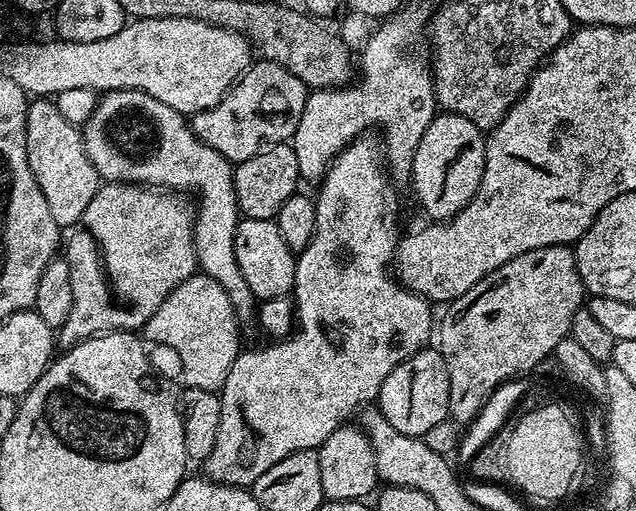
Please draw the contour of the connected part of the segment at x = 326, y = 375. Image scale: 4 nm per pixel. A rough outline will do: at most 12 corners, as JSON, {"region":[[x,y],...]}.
{"region":[[360,135],[313,197],[297,328],[244,348],[201,465],[318,450],[432,340],[389,268],[399,197]]}

